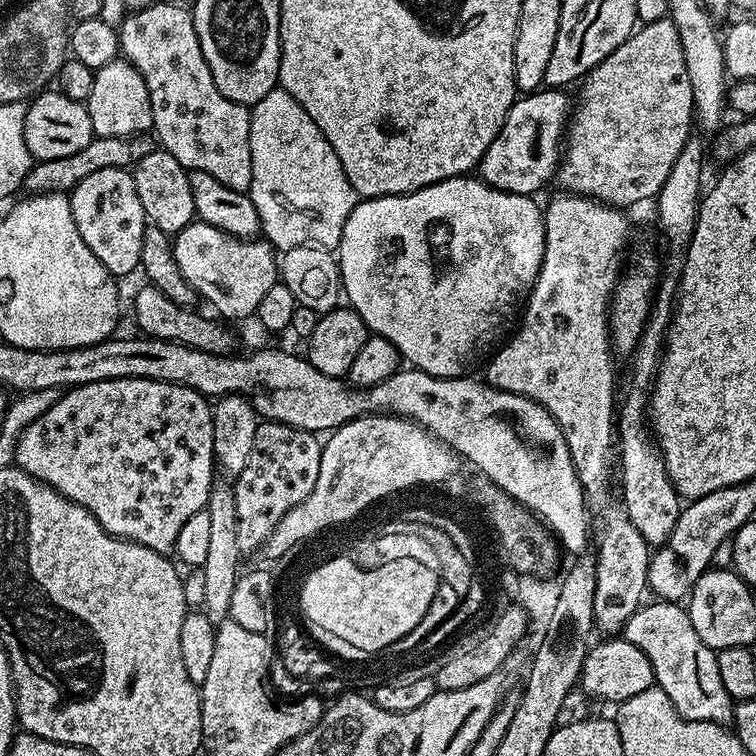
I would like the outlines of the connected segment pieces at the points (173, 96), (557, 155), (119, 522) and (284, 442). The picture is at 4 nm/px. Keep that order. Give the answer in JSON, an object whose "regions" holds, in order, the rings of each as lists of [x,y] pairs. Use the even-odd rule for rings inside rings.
{"regions":[[[[153,2],[148,8],[137,8],[127,13],[121,24],[120,51],[127,60],[142,74],[142,82],[146,82],[146,90],[150,94],[152,107],[152,132],[155,139],[160,139],[159,147],[163,151],[174,154],[182,167],[193,172],[210,174],[210,178],[218,178],[222,186],[230,186],[230,190],[247,192],[252,181],[250,166],[250,122],[249,109],[242,104],[235,104],[218,86],[214,86],[214,78],[210,74],[210,66],[202,54],[202,46],[198,42],[198,34],[194,30],[191,11],[180,4],[160,4]]],[[[545,87],[517,98],[506,114],[506,122],[479,162],[479,179],[503,192],[535,197],[536,191],[547,180],[551,181],[560,167],[562,141],[570,123],[570,100],[568,104],[566,93]]],[[[146,378],[90,382],[67,389],[60,401],[26,426],[16,442],[14,464],[90,510],[112,536],[168,554],[175,549],[182,525],[206,507],[212,489],[212,410],[205,397],[181,384]]],[[[265,420],[257,425],[249,461],[233,483],[241,553],[263,549],[266,538],[270,538],[284,515],[313,492],[321,470],[322,448],[315,433],[301,428]]]]}

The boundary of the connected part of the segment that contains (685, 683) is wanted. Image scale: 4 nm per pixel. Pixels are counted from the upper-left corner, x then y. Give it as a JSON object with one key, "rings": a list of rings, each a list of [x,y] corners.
{"rings":[[[662,599],[654,603],[645,603],[628,619],[623,639],[638,646],[638,650],[650,658],[655,687],[662,689],[666,698],[674,702],[674,710],[682,719],[731,725],[734,701],[726,694],[722,673],[718,671],[717,649],[706,646],[706,642],[698,638],[698,630],[694,630],[694,622],[690,622],[683,603]]]}

